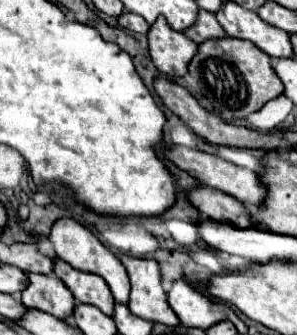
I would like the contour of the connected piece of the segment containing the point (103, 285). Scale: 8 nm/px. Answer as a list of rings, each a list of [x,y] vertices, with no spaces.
[[[55,260],[55,272],[53,274],[59,280],[63,280],[63,284],[75,294],[77,302],[93,304],[103,314],[113,316],[115,300],[111,298],[111,290],[107,290],[107,282],[103,282],[103,278],[99,278],[97,274],[87,274],[87,272],[75,270],[63,260]]]

